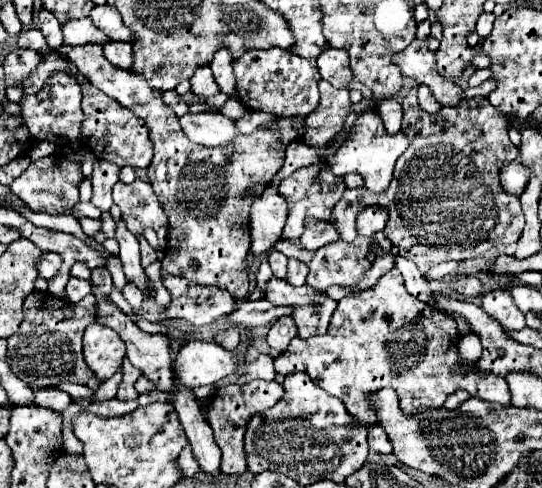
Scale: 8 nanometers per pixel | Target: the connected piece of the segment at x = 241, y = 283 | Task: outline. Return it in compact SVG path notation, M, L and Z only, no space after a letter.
M63 43L59 53L75 63L79 73L85 75L95 89L119 101L149 127L153 143L149 181L169 217L169 241L161 267L169 275L227 289L235 299L245 297L249 287L245 255L251 247L249 209L283 165L285 145L295 139L293 119L279 119L279 127L259 129L249 137L239 135L245 139L243 143L233 141L219 149L203 149L187 141L179 127L179 117L163 103L161 93L151 89L137 73L111 65L99 45L69 49L69 45Z

